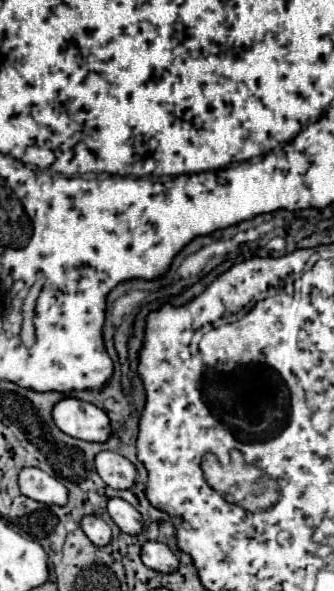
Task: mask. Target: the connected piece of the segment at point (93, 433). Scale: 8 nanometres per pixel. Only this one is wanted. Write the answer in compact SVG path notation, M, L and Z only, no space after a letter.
M62 398L52 408L52 418L64 434L80 440L104 442L110 436L110 420L106 412L78 398Z

